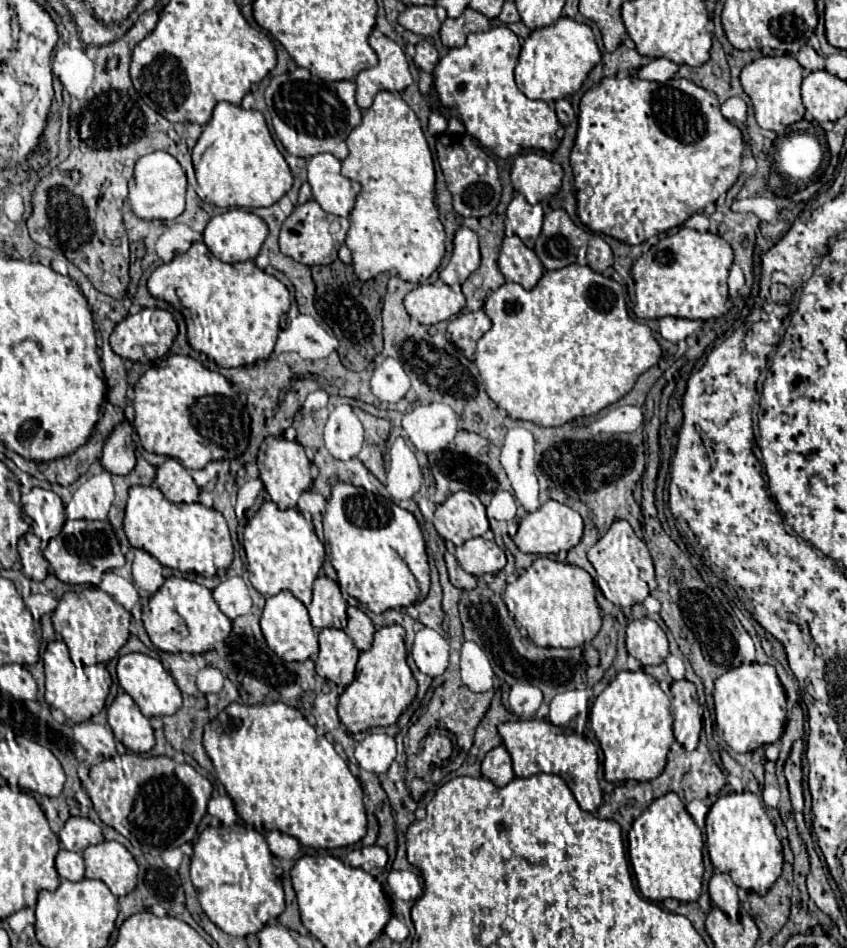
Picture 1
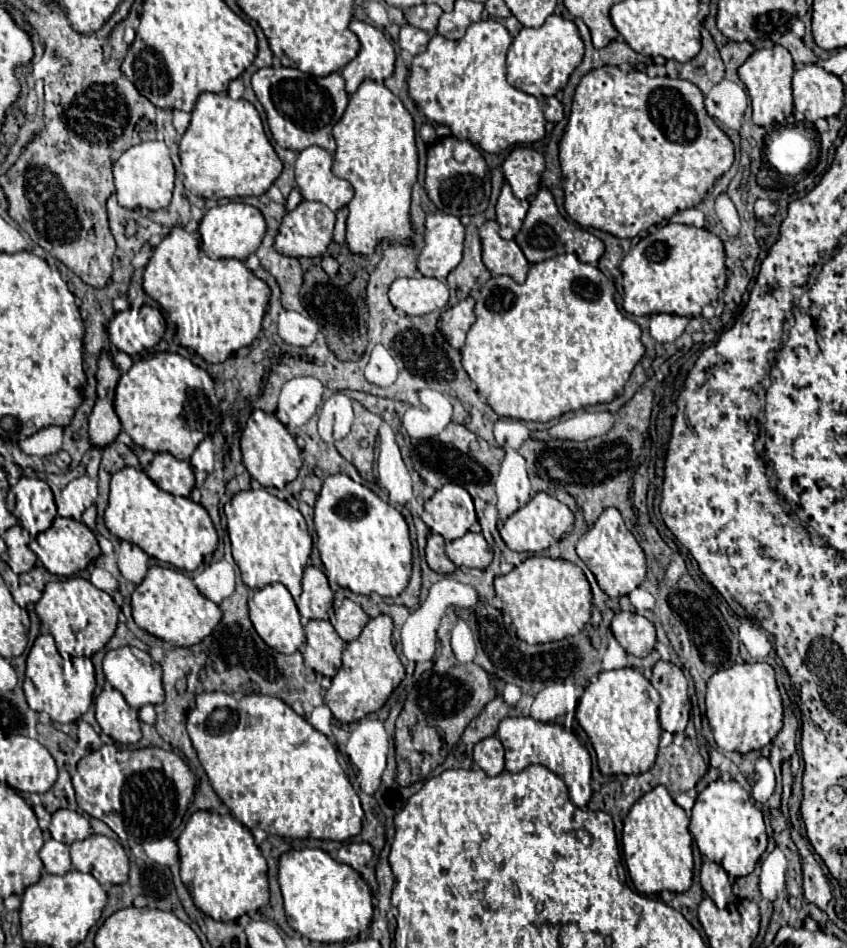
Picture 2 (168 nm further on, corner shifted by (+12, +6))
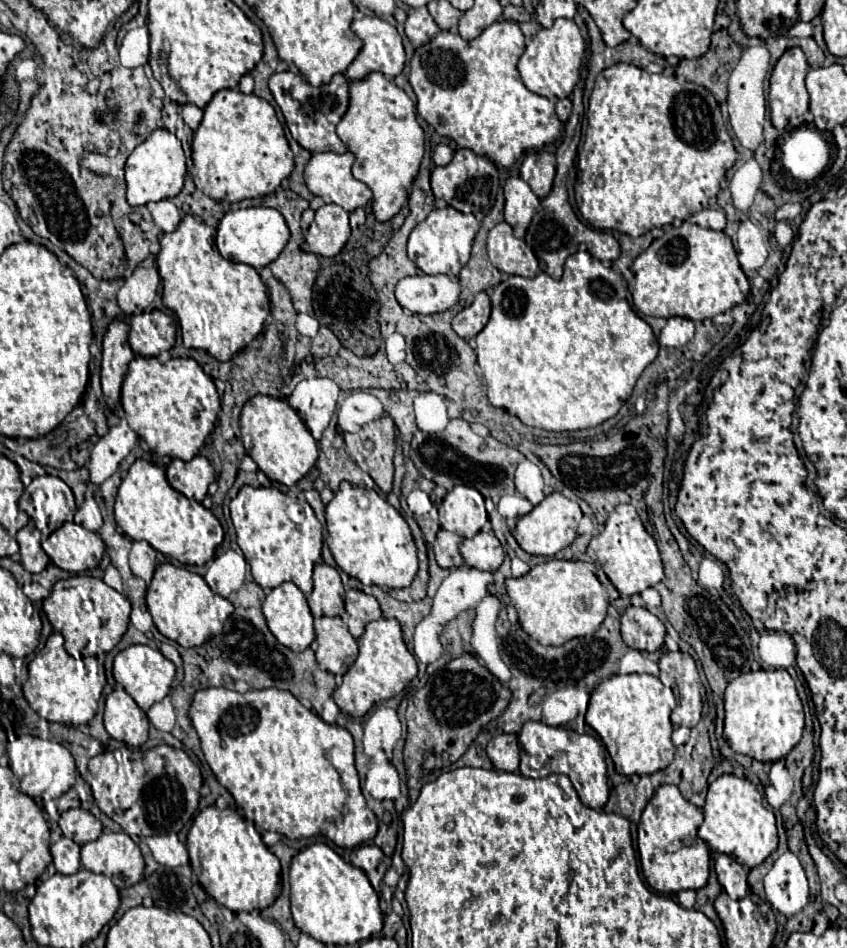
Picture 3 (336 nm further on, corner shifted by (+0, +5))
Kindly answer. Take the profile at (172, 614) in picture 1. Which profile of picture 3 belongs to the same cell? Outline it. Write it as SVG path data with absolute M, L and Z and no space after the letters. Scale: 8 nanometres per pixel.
M162 563L156 569L146 593L146 607L158 631L182 647L198 647L216 637L234 611L232 603L216 595L200 575L190 573L184 567L174 567L172 563Z

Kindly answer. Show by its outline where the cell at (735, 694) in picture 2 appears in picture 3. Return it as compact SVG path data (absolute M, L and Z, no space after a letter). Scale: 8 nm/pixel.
M786 669L750 671L728 683L724 693L724 737L732 751L772 763L790 753L804 729L804 711L794 681Z

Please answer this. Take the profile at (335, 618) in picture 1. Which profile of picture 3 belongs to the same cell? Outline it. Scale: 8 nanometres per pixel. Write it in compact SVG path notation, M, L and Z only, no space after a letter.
M318 563L314 567L314 591L308 599L312 615L318 617L336 617L344 611L344 587L340 575L334 567Z

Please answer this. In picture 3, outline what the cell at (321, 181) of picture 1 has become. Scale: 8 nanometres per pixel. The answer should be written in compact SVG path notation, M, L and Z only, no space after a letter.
M332 151L314 153L310 163L304 169L304 179L306 179L308 189L314 195L318 195L324 203L336 203L348 213L358 209L358 207L364 207L372 199L372 191L364 183L360 183L352 177L352 173L350 173L352 163L354 163L352 153L344 153L344 155L338 155L338 153L332 153Z

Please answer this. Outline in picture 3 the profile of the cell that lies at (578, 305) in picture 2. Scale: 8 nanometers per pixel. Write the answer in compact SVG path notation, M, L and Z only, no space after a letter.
M586 251L566 259L562 279L554 279L548 273L538 273L534 279L506 275L490 295L490 301L490 321L474 339L488 399L494 407L506 409L532 427L576 431L600 425L620 411L642 371L658 355L658 343L650 325L628 305L622 275L604 267Z

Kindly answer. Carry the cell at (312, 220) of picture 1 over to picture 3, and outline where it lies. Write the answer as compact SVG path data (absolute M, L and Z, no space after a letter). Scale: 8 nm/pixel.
M322 205L316 209L314 221L306 229L300 249L322 257L334 257L340 253L348 237L348 213L340 205Z

